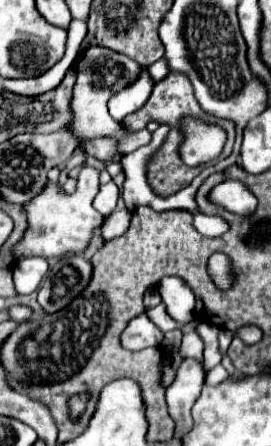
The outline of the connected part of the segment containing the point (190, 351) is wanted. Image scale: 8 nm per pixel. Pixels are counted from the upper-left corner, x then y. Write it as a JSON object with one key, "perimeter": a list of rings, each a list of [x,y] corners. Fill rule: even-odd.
{"perimeter":[[[196,330],[183,335],[180,345],[180,355],[189,356],[196,359],[197,361],[199,361],[199,363],[201,363],[201,365],[203,366],[203,371],[205,371],[203,363],[203,350],[204,342],[200,338]]]}

